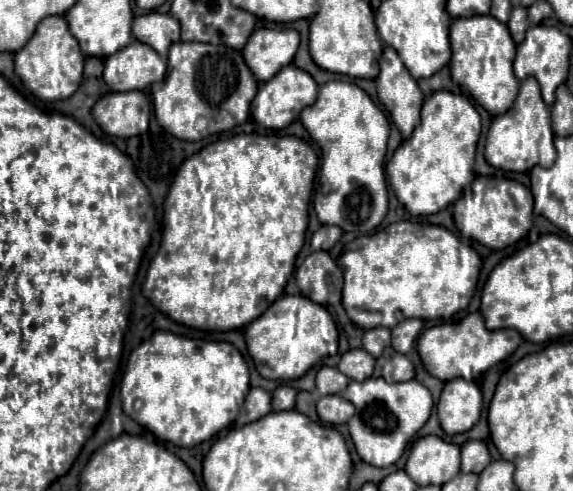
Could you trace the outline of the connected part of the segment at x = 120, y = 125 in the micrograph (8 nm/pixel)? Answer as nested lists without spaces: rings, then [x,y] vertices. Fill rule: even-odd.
[[[143,91],[107,93],[93,105],[91,113],[105,133],[127,139],[149,127],[151,99]]]

